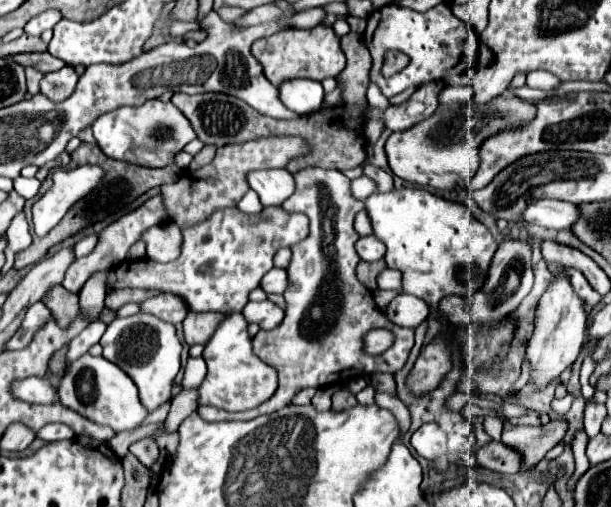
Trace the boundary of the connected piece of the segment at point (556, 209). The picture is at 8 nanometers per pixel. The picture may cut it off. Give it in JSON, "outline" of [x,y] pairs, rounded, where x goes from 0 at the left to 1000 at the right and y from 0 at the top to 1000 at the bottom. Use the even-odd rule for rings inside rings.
{"outline":[[[885,391],[856,418],[856,434],[889,450],[931,454],[941,438],[948,438],[948,406],[921,394]]]}

